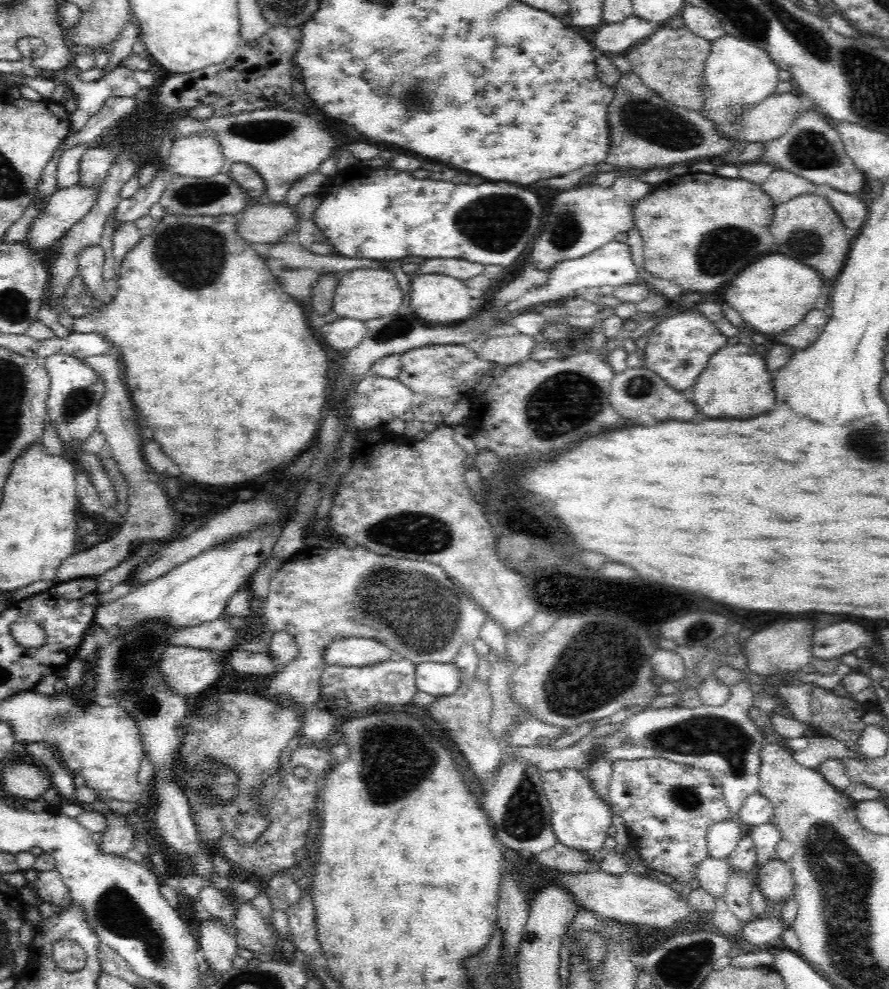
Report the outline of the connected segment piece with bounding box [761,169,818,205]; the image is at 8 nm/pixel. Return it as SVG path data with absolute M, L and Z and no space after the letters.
M781 169L772 172L761 188L776 205L788 202L796 196L802 196L802 194L816 194L818 192L816 184L805 180L802 176Z

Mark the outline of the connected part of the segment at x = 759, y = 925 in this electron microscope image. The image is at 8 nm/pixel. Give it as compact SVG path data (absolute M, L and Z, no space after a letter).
M777 914L767 915L749 922L743 929L741 938L747 944L760 946L760 944L769 944L772 940L778 942L784 930L788 928L791 926L787 926Z

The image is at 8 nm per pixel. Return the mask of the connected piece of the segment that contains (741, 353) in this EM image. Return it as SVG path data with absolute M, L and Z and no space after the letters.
M745 340L716 351L694 383L694 404L710 418L752 418L768 412L774 400L772 375L766 368L766 359L753 352Z

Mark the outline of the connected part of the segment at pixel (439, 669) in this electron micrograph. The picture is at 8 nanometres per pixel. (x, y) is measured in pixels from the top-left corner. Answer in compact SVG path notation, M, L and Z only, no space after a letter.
M424 662L417 665L416 687L434 697L451 696L461 682L461 669L454 662Z

